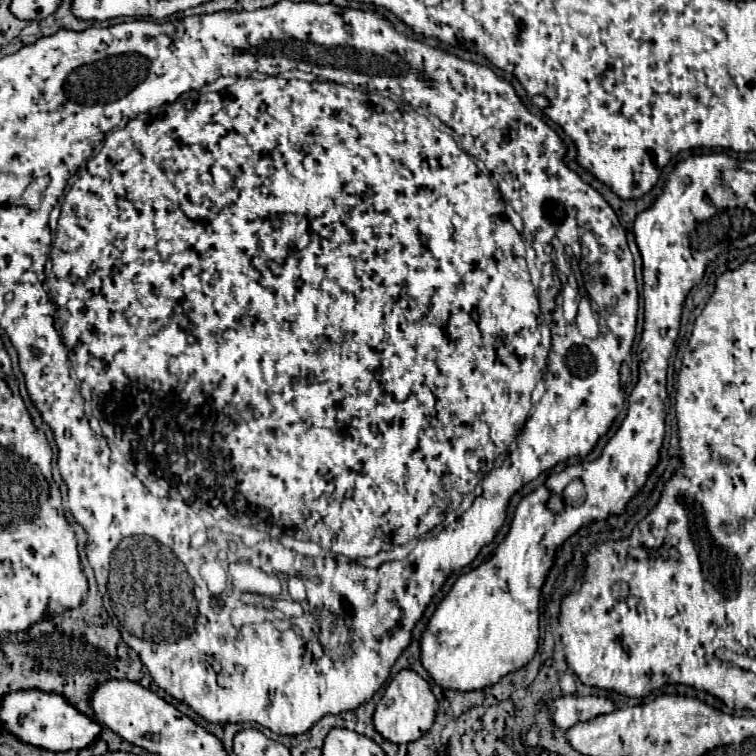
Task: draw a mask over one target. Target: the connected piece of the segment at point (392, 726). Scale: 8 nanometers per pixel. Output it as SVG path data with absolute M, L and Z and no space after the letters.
M402 669L386 687L382 699L376 705L374 725L376 731L392 743L410 743L420 739L432 725L438 711L438 699L434 697L430 685L412 669Z

